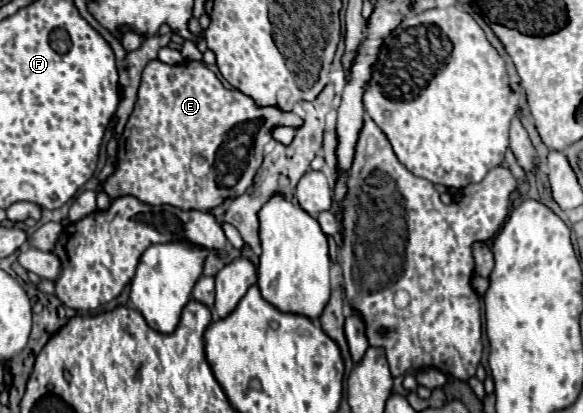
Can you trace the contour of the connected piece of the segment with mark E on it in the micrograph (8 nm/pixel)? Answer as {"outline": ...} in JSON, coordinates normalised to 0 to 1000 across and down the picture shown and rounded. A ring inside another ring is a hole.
{"outline":[[[262,143],[245,167],[238,235],[214,303],[214,317],[204,332],[201,404],[180,443],[180,462],[190,482],[204,472],[228,472],[259,496],[286,492],[307,506],[362,511],[383,487],[410,477],[431,453],[434,429],[451,395],[451,356],[458,351],[458,332],[465,332],[465,317],[475,303],[513,308],[516,283],[472,264],[465,254],[444,259],[420,225],[410,225],[407,215],[386,215],[372,182],[355,167],[348,148],[314,148],[307,157],[286,157],[273,143]],[[331,375],[345,375],[358,390],[362,409],[352,429],[334,429],[324,414]]]}

